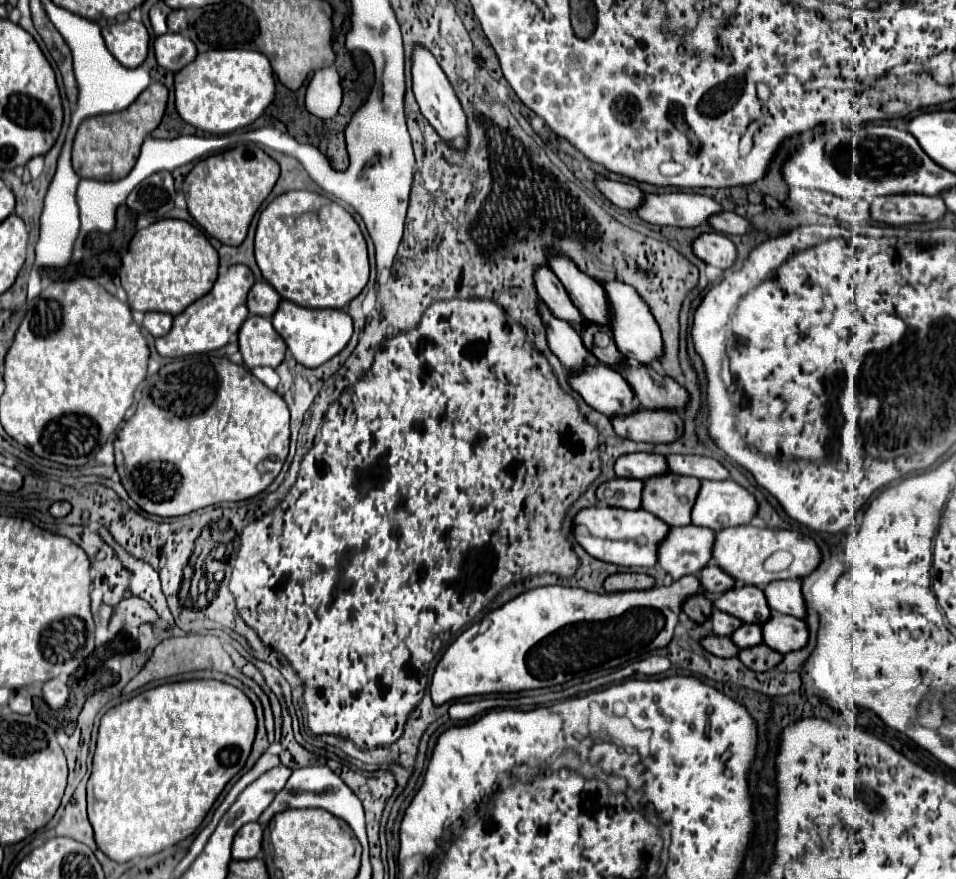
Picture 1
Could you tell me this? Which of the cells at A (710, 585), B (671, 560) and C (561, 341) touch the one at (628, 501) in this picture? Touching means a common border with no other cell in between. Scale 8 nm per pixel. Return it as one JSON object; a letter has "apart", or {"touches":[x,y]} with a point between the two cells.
{"A":"apart","B":"apart","C":"apart"}

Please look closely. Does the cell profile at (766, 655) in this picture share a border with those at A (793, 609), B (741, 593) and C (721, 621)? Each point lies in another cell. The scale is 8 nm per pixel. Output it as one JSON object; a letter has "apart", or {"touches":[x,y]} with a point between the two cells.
{"A":"apart","B":"apart","C":"apart"}

